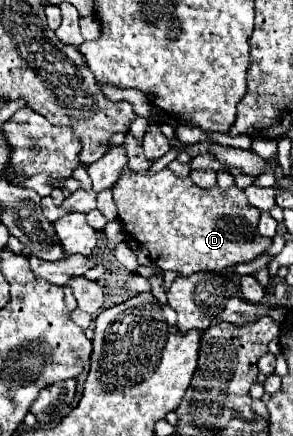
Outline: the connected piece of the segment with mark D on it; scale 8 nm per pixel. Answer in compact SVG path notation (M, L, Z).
M123 168L113 198L127 234L149 250L161 270L173 270L181 276L251 262L273 244L271 238L257 232L257 224L247 224L247 196L237 186L221 192L219 186L199 188L191 178L179 178L167 168L155 176Z

